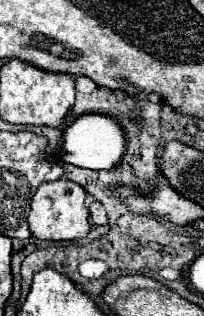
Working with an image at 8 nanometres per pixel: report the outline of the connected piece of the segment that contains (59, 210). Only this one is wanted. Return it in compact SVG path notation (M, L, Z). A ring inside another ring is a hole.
M56 180L42 184L32 196L32 208L28 214L28 226L38 240L80 240L90 232L86 192L82 186L70 180Z

